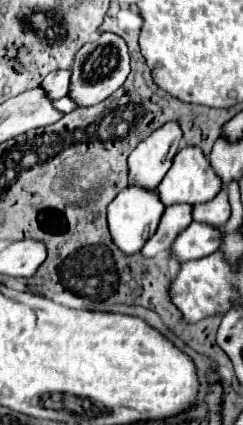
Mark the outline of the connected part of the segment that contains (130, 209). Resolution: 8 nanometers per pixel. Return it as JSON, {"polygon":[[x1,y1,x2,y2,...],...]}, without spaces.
{"polygon":[[133,183,127,185,125,189,121,189,121,193,111,201,109,213,107,213,109,231,111,231,111,237,113,237,115,245,123,253,129,253,129,255,139,253,141,247,145,245,145,241,153,237,163,211,165,211,165,205,161,203,157,191,151,191,151,189,133,185]]}

